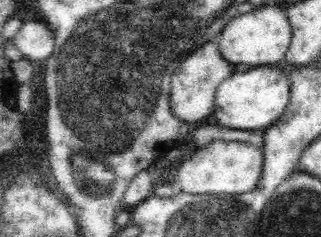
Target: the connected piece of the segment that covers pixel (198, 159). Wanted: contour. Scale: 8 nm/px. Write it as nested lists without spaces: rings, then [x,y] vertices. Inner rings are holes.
[[[215,139],[195,150],[189,159],[181,163],[175,176],[179,191],[190,194],[229,194],[237,195],[253,191],[259,183],[264,165],[263,150],[250,143]]]

